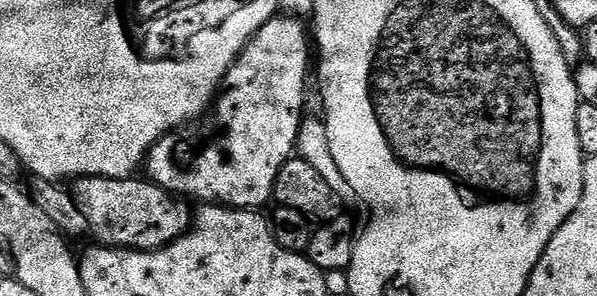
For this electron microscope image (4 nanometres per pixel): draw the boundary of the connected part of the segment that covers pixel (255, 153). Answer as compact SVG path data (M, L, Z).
M293 17L269 19L257 36L247 41L246 47L238 54L238 60L222 78L222 86L212 104L215 115L207 114L204 122L198 125L203 127L170 132L151 149L144 164L150 182L175 197L187 195L190 199L199 199L197 202L202 205L237 207L239 211L262 209L266 202L269 204L273 200L276 177L298 146L309 75L311 78L312 35L307 24Z

